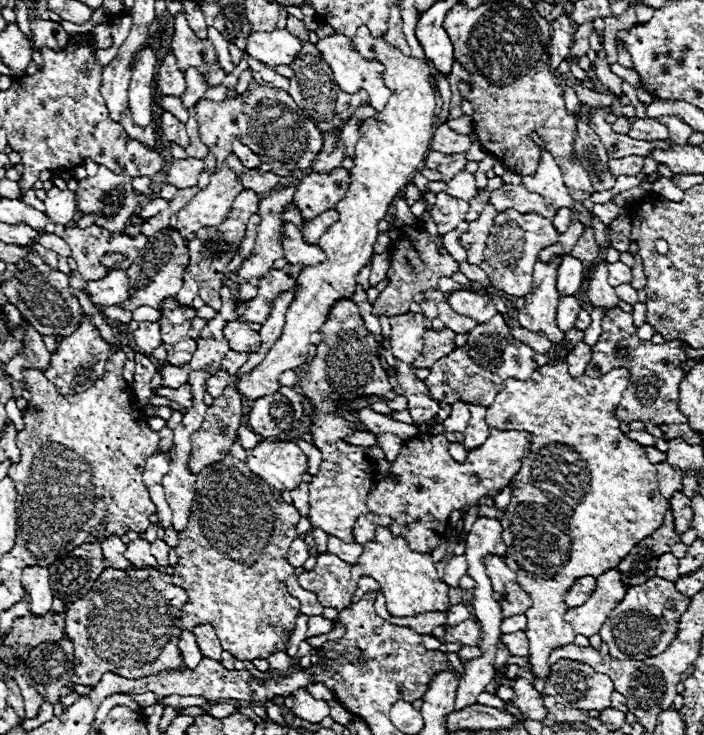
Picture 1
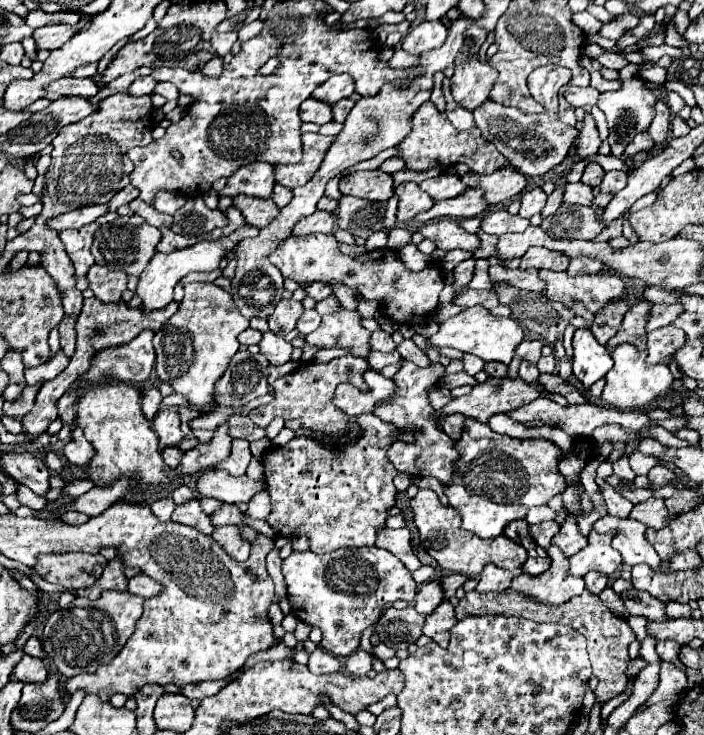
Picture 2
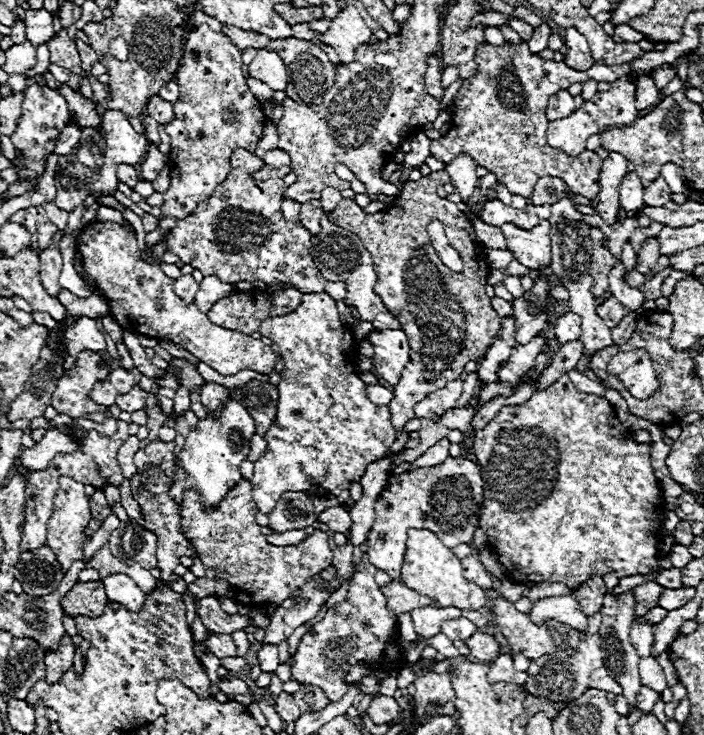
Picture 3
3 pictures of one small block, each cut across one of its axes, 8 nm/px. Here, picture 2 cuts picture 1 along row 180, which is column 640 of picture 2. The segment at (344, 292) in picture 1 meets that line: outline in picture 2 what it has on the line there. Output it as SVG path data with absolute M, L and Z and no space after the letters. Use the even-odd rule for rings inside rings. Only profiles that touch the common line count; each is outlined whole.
M620 344L610 356L614 360L614 366L610 368L610 372L606 372L606 388L602 392L602 404L606 406L612 406L616 410L642 410L654 398L666 394L674 382L668 366L646 364L646 350L638 350L630 344Z

